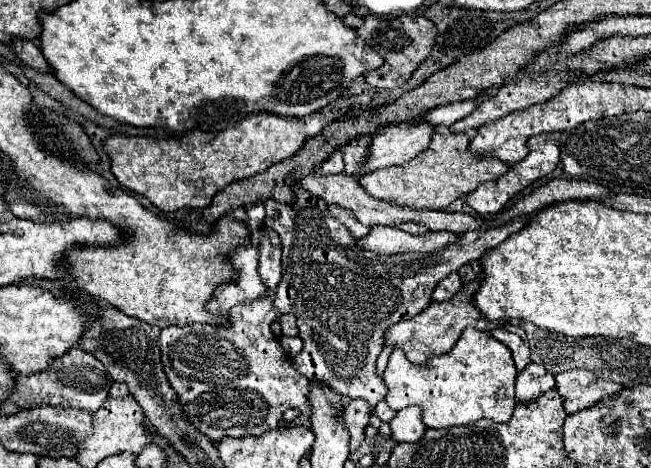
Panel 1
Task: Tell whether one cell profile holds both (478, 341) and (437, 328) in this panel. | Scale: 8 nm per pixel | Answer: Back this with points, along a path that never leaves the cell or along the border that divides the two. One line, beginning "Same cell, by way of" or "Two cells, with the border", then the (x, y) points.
Two cells, with the border (394, 349), (403, 351), (407, 360), (411, 361), (411, 364), (424, 366), (430, 359), (450, 352), (467, 327), (489, 333)

